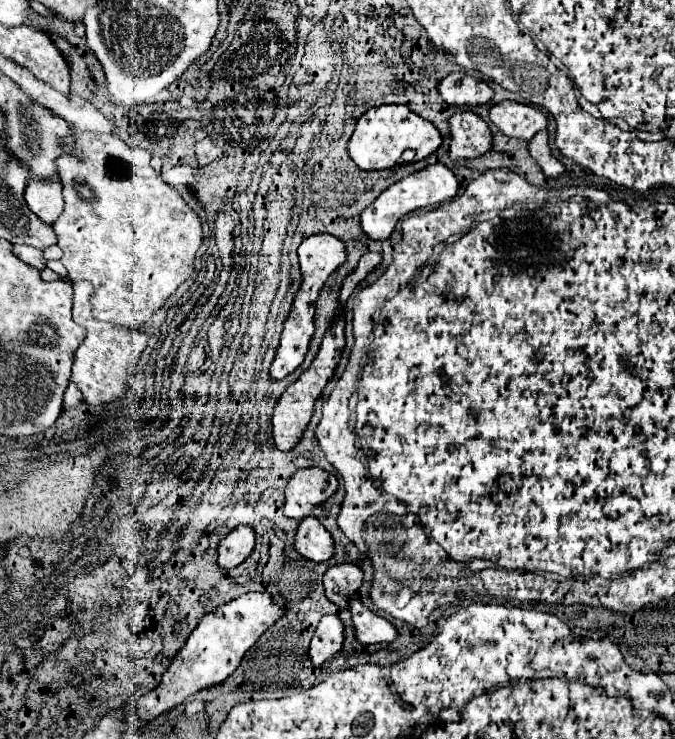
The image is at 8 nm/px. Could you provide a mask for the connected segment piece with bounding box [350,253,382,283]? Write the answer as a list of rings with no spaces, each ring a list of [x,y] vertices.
[[[366,253],[366,255],[360,259],[360,263],[358,263],[358,267],[354,269],[354,273],[350,273],[350,275],[356,275],[356,281],[360,283],[360,281],[364,281],[380,263],[382,263],[382,255],[380,255],[380,253]]]

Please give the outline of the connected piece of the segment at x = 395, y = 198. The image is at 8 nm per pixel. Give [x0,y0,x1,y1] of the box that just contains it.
[360,163,458,239]

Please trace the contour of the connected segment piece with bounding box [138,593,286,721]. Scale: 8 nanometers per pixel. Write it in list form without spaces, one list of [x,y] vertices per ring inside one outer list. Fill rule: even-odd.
[[[246,593],[218,607],[212,615],[204,615],[198,627],[190,633],[182,651],[178,651],[176,659],[172,659],[162,683],[138,701],[138,715],[152,721],[158,715],[182,705],[190,695],[224,683],[236,671],[244,653],[262,637],[266,629],[284,617],[284,613],[286,611],[272,601],[270,593]]]

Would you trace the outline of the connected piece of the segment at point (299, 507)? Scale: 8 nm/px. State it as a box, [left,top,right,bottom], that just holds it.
[284,469,338,521]

